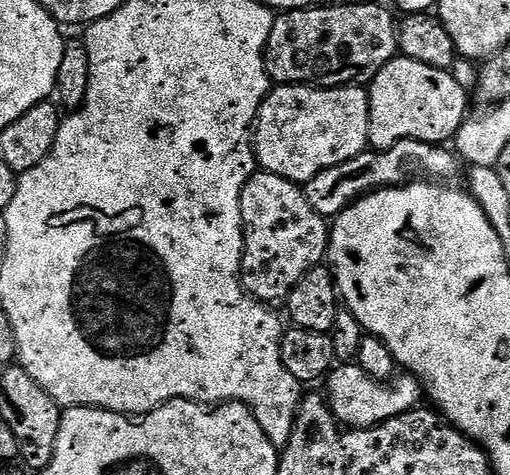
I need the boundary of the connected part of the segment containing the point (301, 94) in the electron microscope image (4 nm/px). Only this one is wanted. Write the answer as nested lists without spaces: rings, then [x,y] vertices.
[[[355,84],[337,87],[279,85],[271,88],[258,109],[258,120],[252,133],[257,168],[295,183],[311,181],[328,167],[348,163],[348,159],[367,152],[369,143],[370,95],[365,88]]]

